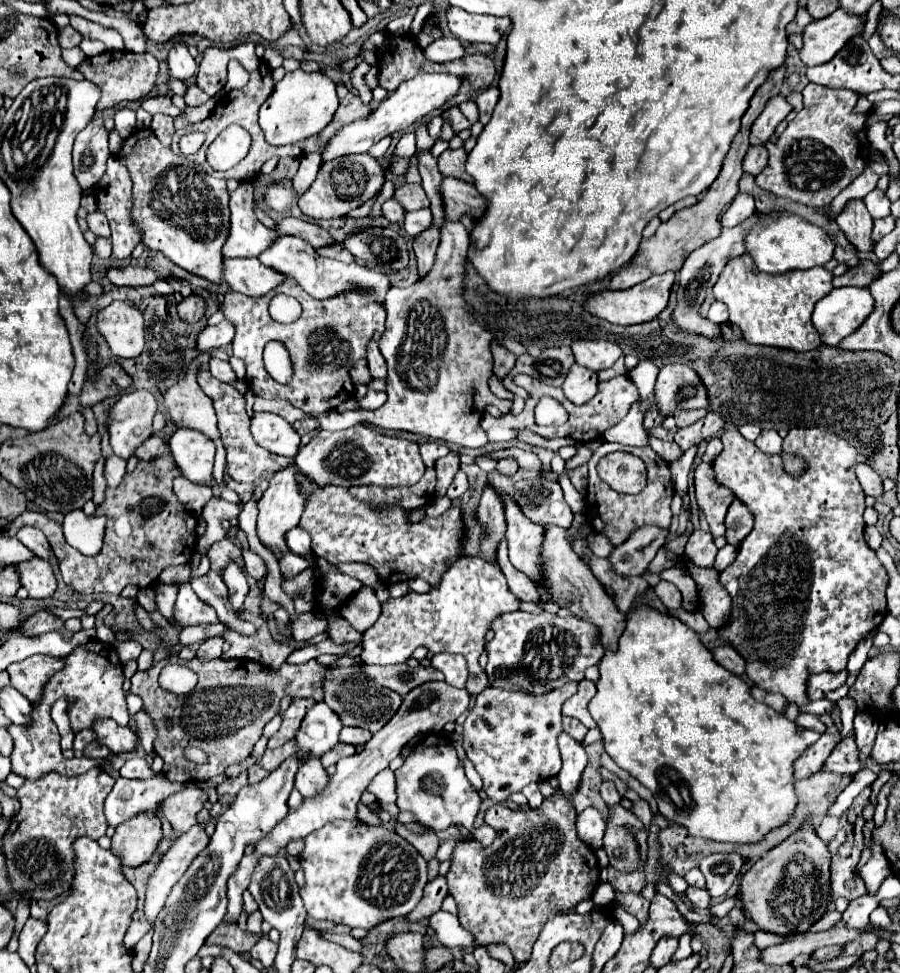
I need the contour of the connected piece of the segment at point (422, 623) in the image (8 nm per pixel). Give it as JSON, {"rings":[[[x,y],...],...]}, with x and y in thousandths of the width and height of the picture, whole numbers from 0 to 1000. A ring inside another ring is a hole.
{"rings":[[[517,570],[503,579],[488,601],[477,609],[452,609],[443,616],[426,620],[419,640],[403,651],[401,677],[408,683],[441,683],[450,681],[463,665],[474,665],[481,671],[512,671],[521,683],[521,712],[534,712],[541,706],[541,694],[532,686],[537,657],[550,632],[574,628],[579,618],[566,607],[563,595],[552,579],[541,579],[532,572]]]}

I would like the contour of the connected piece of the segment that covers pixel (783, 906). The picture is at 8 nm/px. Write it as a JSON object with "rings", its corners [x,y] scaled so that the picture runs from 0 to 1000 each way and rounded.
{"rings":[[[897,846],[886,854],[886,858],[879,858],[874,864],[859,871],[826,899],[819,918],[826,928],[826,936],[846,957],[861,961],[897,959],[926,928],[921,889],[923,879],[919,868]]]}

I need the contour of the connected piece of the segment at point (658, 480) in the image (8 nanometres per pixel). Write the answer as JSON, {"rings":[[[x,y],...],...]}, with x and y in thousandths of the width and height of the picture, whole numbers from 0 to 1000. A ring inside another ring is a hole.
{"rings":[[[670,455],[659,470],[652,475],[653,498],[652,498],[652,535],[661,548],[672,550],[681,560],[690,558],[697,554],[697,550],[710,542],[710,540],[732,540],[732,542],[743,542],[746,540],[746,513],[748,513],[748,494],[743,486],[743,476],[734,472],[723,459],[699,459],[699,457],[688,457],[688,455]],[[681,464],[697,464],[701,468],[708,468],[714,472],[719,478],[719,501],[708,507],[708,509],[692,509],[681,505],[672,494],[666,492],[662,479],[666,472],[674,466]]]}

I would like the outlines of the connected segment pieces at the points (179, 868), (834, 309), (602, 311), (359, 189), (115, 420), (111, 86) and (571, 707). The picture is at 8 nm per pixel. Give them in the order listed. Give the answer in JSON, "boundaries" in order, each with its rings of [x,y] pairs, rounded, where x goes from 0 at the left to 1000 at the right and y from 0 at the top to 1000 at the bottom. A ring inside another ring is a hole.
{"boundaries":[[[[226,848],[212,850],[201,862],[192,866],[192,871],[179,881],[170,899],[163,903],[163,924],[161,924],[161,940],[168,949],[172,949],[174,940],[183,932],[183,926],[192,914],[192,910],[203,901],[214,883],[232,868],[232,858]]],[[[963,295],[926,297],[903,320],[903,334],[917,355],[932,355],[934,348],[950,342],[970,320],[970,305]]],[[[741,279],[741,281],[734,281],[734,283],[726,283],[723,287],[714,289],[714,291],[708,291],[699,297],[692,297],[692,299],[679,299],[679,297],[670,297],[666,301],[659,301],[654,303],[650,309],[648,309],[648,316],[650,320],[654,320],[657,324],[666,326],[666,328],[672,328],[681,334],[706,334],[706,332],[717,332],[717,330],[723,330],[728,328],[730,322],[734,322],[739,316],[741,316],[741,309],[743,309],[743,297],[750,289],[750,281],[748,279]]],[[[383,159],[379,163],[372,163],[370,168],[357,170],[350,188],[334,200],[332,215],[337,217],[337,221],[346,225],[381,223],[390,215],[401,213],[412,202],[417,202],[426,194],[426,188],[428,178],[419,168],[419,163],[414,163],[412,159]]],[[[163,402],[137,404],[128,418],[121,422],[119,441],[123,447],[123,459],[130,470],[143,472],[152,457],[157,457],[170,445],[170,427],[174,424],[174,408]]],[[[117,52],[108,59],[94,61],[90,67],[86,67],[86,73],[90,73],[97,83],[106,85],[112,91],[108,112],[121,112],[121,110],[130,110],[137,104],[154,104],[163,100],[172,89],[177,63],[166,54],[152,57],[143,52]]],[[[652,698],[643,700],[643,710],[626,725],[626,735],[643,739],[652,747],[661,747],[661,741],[652,731],[652,723],[659,718],[659,714],[661,714],[661,702]]]]}

